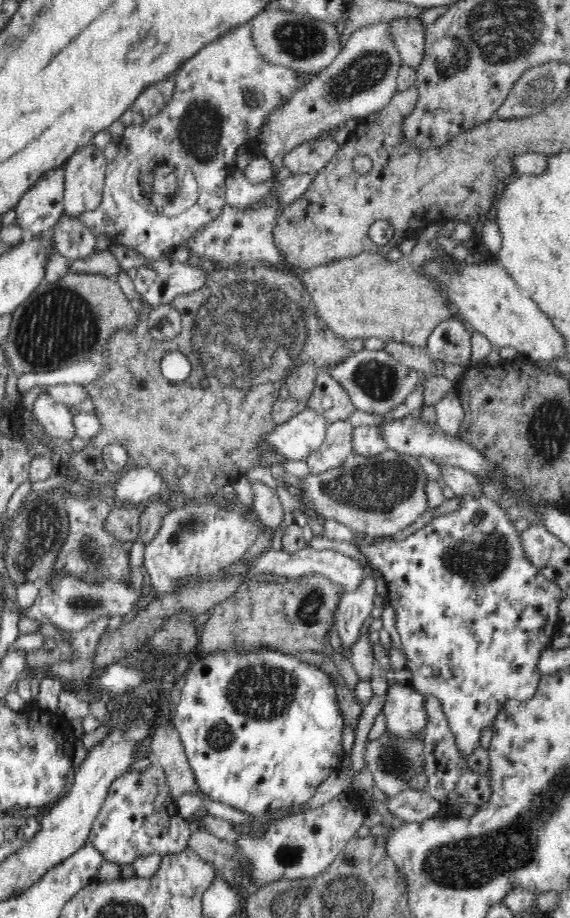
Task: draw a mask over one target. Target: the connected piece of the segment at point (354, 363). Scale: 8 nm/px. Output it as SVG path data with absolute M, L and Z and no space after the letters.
M363 348L350 358L324 368L340 385L346 389L354 408L368 414L388 414L398 404L402 404L411 392L414 392L420 372L406 367L392 355L380 350Z

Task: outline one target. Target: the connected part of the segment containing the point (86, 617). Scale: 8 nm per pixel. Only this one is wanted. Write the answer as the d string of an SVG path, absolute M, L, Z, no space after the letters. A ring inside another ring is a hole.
M135 539L129 543L130 568L133 570L133 585L126 588L124 584L115 584L111 580L104 580L102 584L88 585L83 584L81 580L75 580L74 576L58 576L54 580L46 580L38 582L39 592L32 604L28 607L28 617L37 619L42 623L53 624L57 629L64 631L82 630L92 619L98 619L102 614L113 614L116 618L124 616L132 610L132 606L136 604L140 592L142 592L142 575L140 573L140 565L142 554L144 553L144 544Z

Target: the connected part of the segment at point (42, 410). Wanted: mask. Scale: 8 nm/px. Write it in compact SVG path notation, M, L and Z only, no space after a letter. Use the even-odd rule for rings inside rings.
M48 388L37 389L37 393L32 397L33 416L42 423L48 438L58 443L64 440L69 442L75 436L75 428L72 424L74 415L70 413L69 407L52 397Z

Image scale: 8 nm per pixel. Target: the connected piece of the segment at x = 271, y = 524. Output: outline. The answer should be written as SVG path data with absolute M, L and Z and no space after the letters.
M252 482L252 495L255 516L270 533L278 530L278 526L284 520L284 507L276 491L261 482Z

